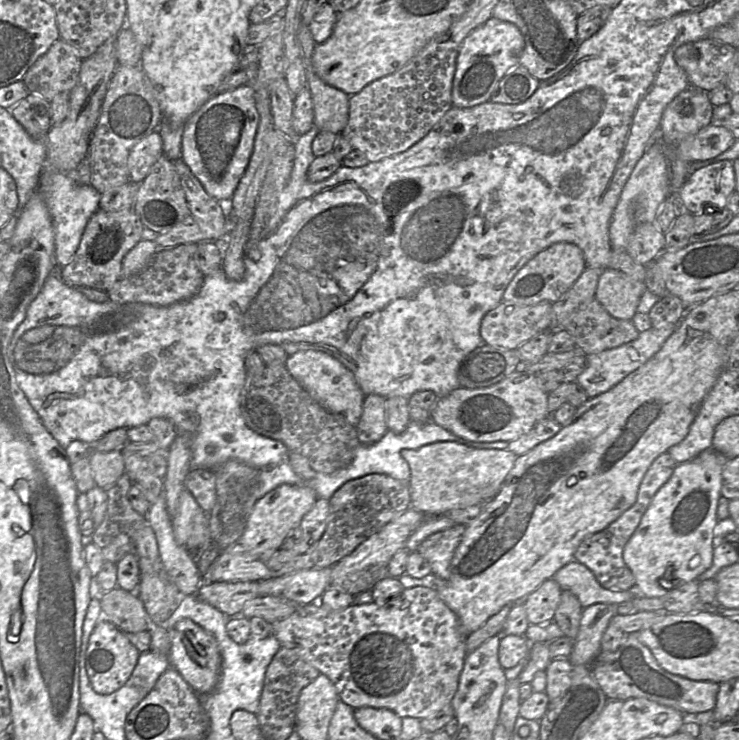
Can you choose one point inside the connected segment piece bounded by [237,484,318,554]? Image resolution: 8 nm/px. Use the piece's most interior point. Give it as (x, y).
(275, 515)

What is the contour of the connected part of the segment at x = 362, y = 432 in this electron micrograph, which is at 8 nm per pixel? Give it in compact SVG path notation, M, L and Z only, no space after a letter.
M377 394L366 395L363 411L356 426L361 444L378 442L388 430L386 398Z

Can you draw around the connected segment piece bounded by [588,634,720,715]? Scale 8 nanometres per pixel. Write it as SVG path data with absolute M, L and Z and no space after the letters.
M635 634L627 635L624 643L614 652L601 650L588 668L609 700L645 698L672 707L684 715L713 711L720 689L720 684L716 682L695 681L667 672Z

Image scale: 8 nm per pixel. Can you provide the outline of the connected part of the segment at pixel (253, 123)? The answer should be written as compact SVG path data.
M250 85L219 92L184 124L181 159L207 193L218 202L226 204L232 198L251 158L258 125L259 113Z

